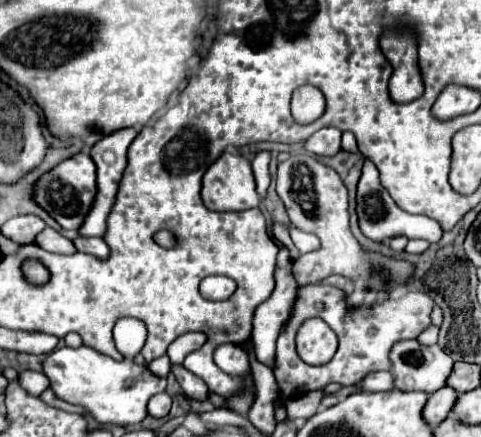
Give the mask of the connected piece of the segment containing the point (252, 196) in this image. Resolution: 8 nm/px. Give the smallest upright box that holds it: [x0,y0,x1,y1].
[202,152,260,212]

